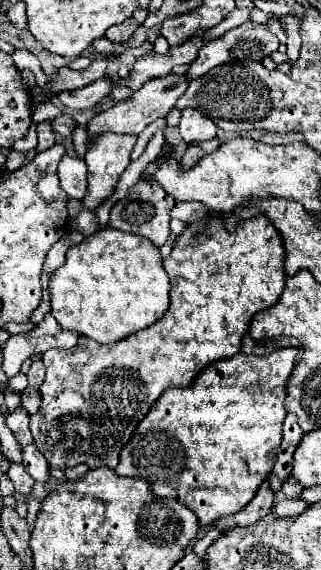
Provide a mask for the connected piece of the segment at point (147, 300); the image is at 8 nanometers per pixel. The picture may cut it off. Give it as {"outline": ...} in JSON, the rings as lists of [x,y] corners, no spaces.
{"outline":[[[105,226],[69,248],[65,264],[51,276],[51,314],[65,330],[113,344],[161,320],[169,308],[169,290],[159,250],[147,238]]]}

